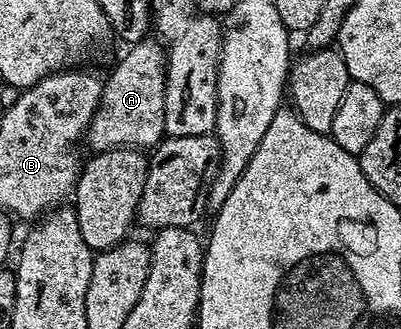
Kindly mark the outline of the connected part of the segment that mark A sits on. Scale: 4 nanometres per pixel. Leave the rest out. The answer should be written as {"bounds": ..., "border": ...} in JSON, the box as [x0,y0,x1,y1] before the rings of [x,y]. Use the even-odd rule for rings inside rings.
{"bounds":[85,38,167,153],"border":[[[146,38],[130,45],[128,52],[116,62],[115,69],[106,73],[101,102],[85,137],[92,153],[107,152],[110,148],[151,150],[164,139],[167,49],[155,40]]]}

